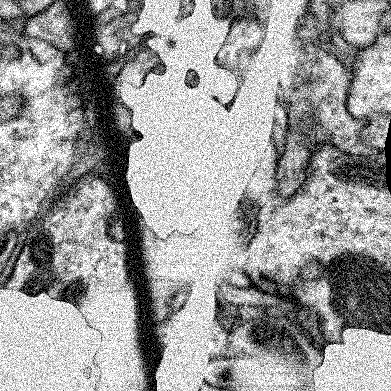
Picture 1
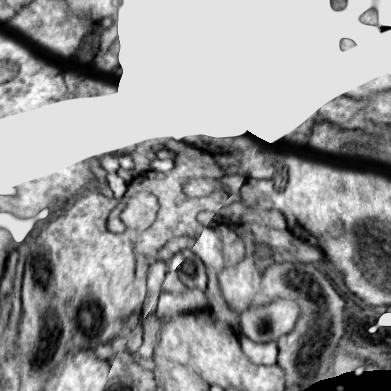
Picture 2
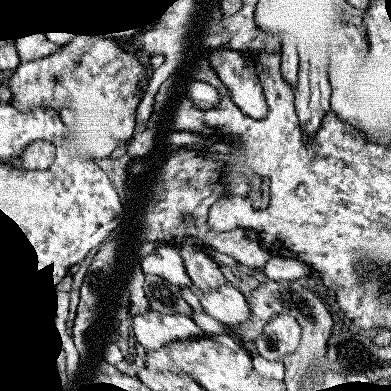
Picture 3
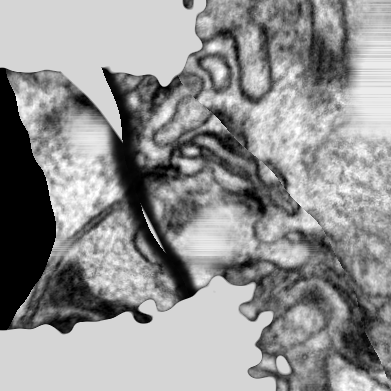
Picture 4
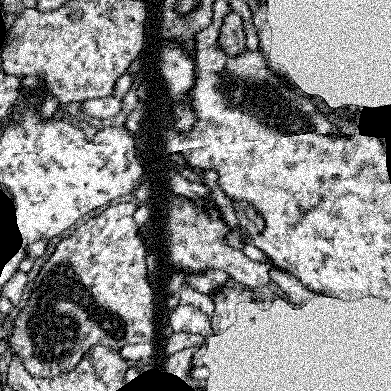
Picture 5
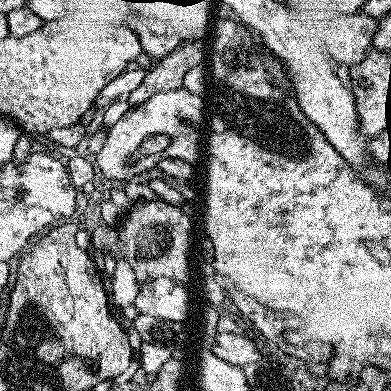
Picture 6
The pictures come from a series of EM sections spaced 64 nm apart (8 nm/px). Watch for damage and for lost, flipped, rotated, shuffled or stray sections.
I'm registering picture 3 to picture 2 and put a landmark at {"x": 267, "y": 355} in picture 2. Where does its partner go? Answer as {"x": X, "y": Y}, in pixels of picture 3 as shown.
{"x": 276, "y": 371}

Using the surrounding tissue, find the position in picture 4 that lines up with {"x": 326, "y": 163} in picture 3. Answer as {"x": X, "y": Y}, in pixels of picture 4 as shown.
{"x": 333, "y": 116}

